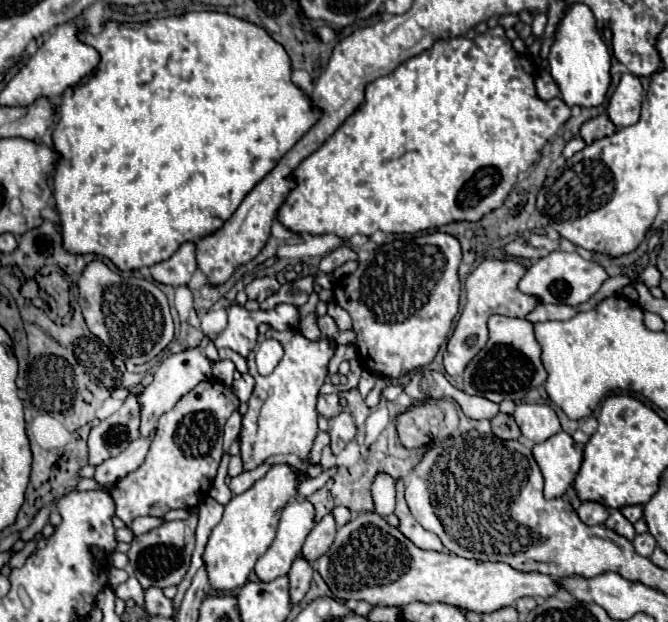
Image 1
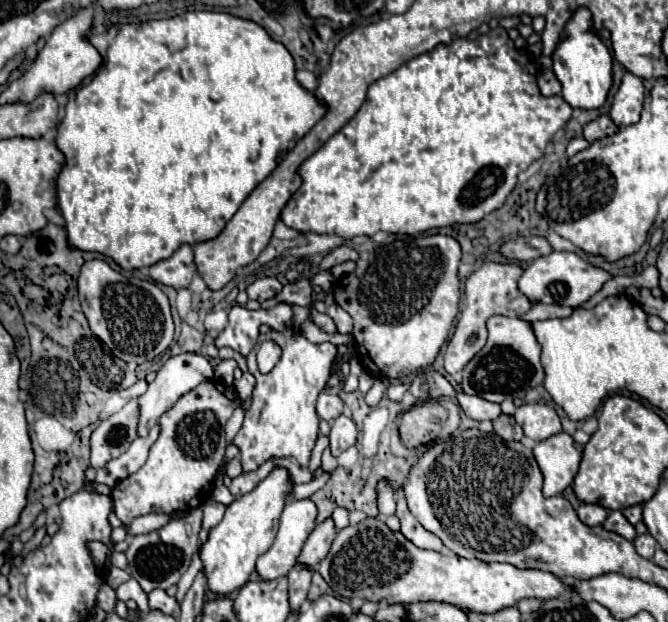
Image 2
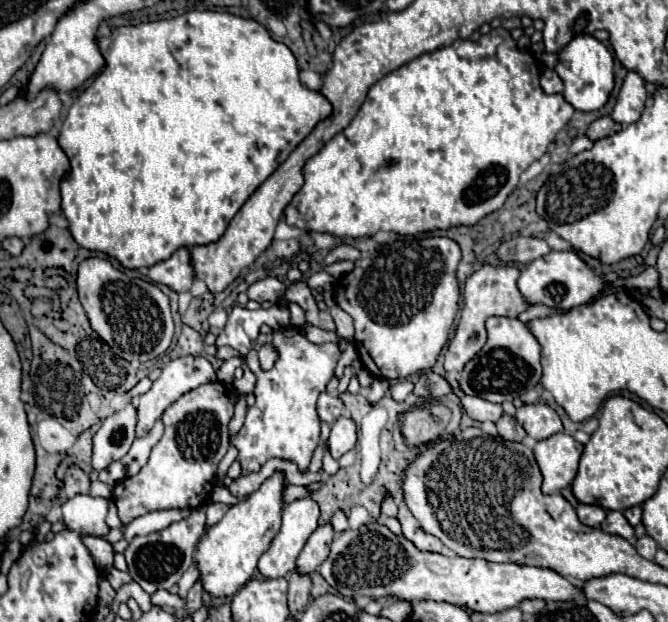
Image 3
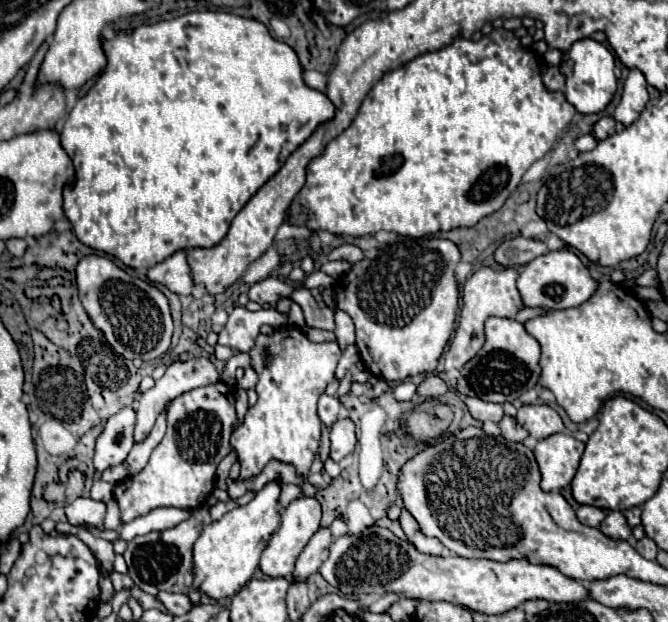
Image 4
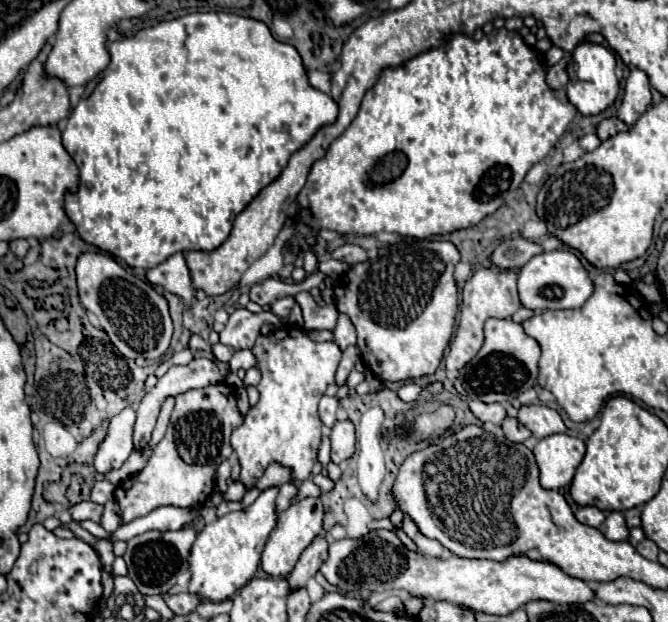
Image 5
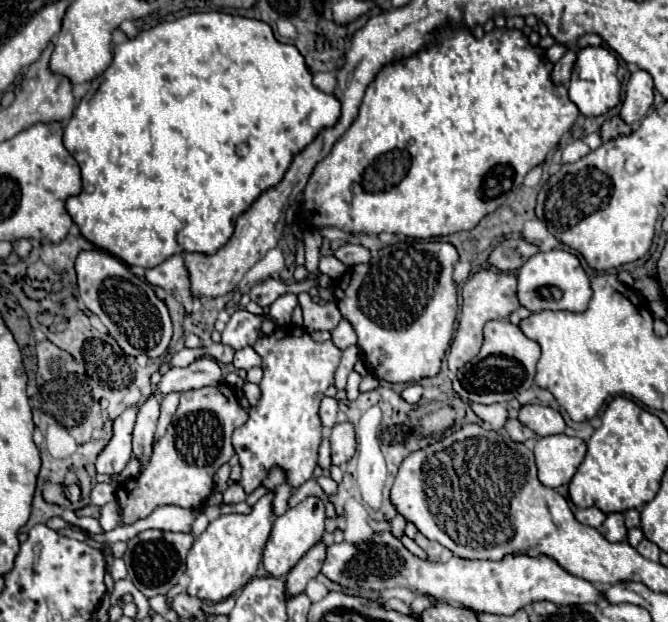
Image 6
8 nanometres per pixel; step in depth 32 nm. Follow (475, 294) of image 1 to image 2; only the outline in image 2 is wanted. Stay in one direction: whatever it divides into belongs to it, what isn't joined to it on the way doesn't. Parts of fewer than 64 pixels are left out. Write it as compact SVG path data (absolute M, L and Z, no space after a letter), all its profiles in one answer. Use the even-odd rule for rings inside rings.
M484 262L478 270L474 270L466 278L466 306L456 324L454 336L448 342L444 352L444 368L448 374L462 372L464 366L484 348L486 344L486 320L494 314L502 316L524 316L534 304L518 290L518 278L522 276L522 268L514 262Z

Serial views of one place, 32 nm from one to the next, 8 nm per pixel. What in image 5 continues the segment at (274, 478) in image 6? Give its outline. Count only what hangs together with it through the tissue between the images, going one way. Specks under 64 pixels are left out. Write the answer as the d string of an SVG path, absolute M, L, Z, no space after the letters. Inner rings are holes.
M270 464L264 472L264 476L260 478L260 488L268 488L268 486L280 486L284 482L292 480L292 470L282 466L282 464Z

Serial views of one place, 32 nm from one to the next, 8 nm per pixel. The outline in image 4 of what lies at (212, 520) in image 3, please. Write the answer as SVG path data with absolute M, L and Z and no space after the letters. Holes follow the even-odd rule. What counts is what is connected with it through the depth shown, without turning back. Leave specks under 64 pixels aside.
M218 502L214 506L210 506L210 518L212 520L220 520L228 510L232 510L236 504L234 502Z

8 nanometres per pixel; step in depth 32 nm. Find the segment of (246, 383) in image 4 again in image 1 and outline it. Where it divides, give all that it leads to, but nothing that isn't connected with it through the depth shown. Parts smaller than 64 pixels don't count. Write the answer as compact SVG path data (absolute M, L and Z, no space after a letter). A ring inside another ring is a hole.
M242 374L238 380L234 380L232 390L240 402L248 402L248 398L254 390L254 378L250 374Z

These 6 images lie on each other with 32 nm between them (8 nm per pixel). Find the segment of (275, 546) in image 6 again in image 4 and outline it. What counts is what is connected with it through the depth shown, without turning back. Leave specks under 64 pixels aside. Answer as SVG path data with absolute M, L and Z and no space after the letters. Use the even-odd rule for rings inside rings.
M298 498L294 502L290 502L284 510L282 510L282 524L278 528L278 532L270 538L266 550L262 552L262 558L260 558L260 570L270 576L270 578L286 578L286 576L292 576L294 572L294 564L296 564L296 558L298 554L304 550L304 546L308 544L308 540L312 538L312 534L320 528L320 516L322 516L322 510L320 510L320 504L316 498Z

